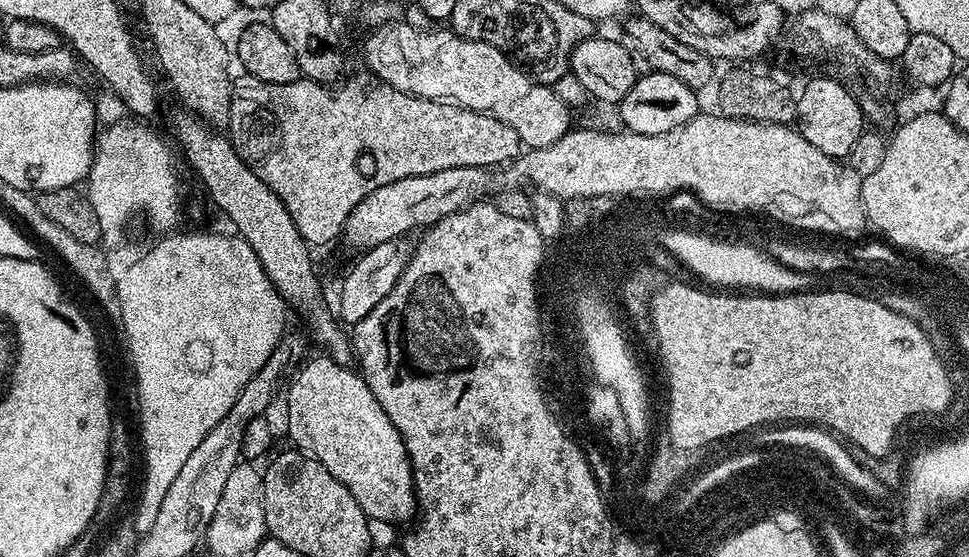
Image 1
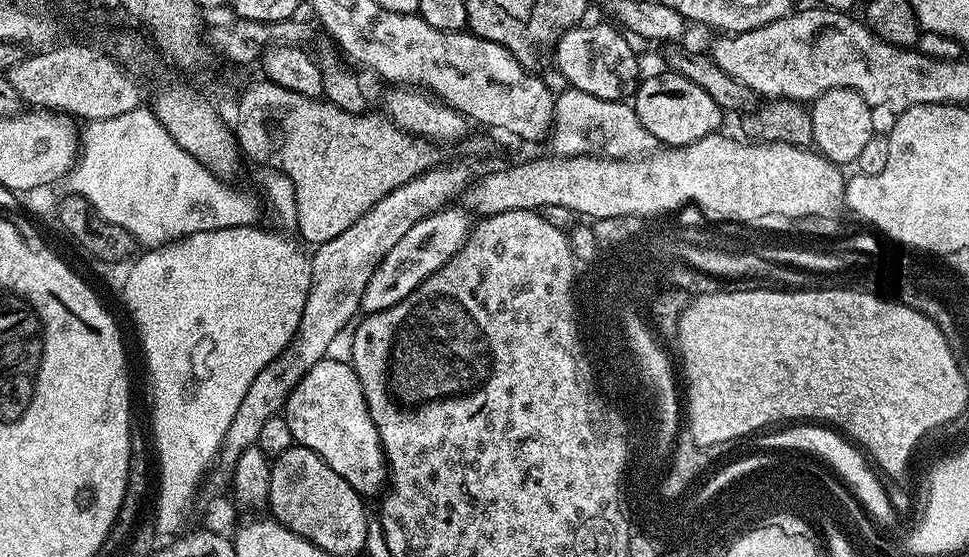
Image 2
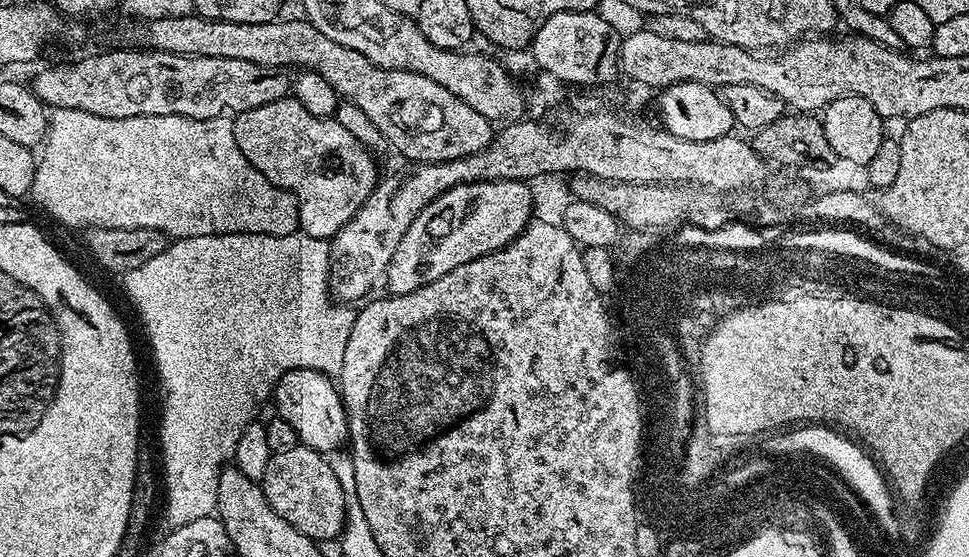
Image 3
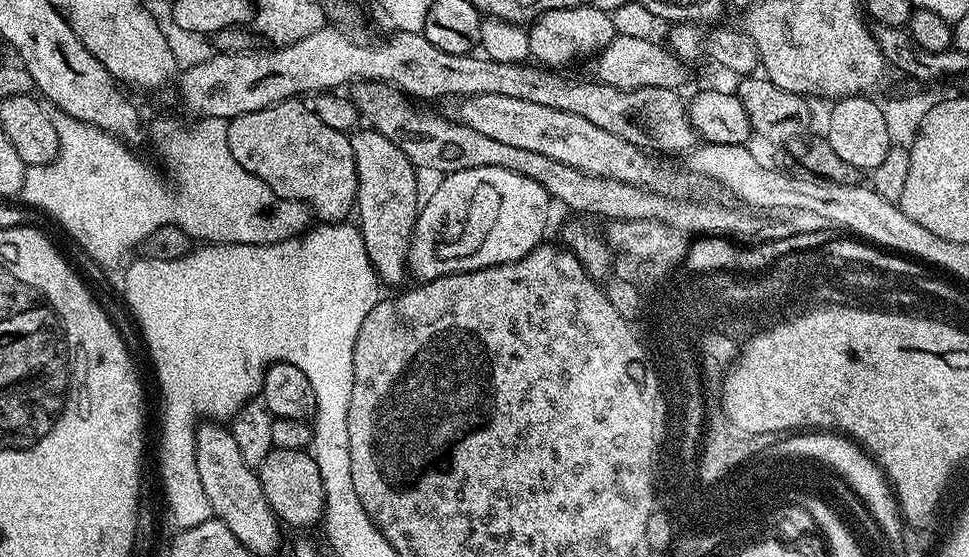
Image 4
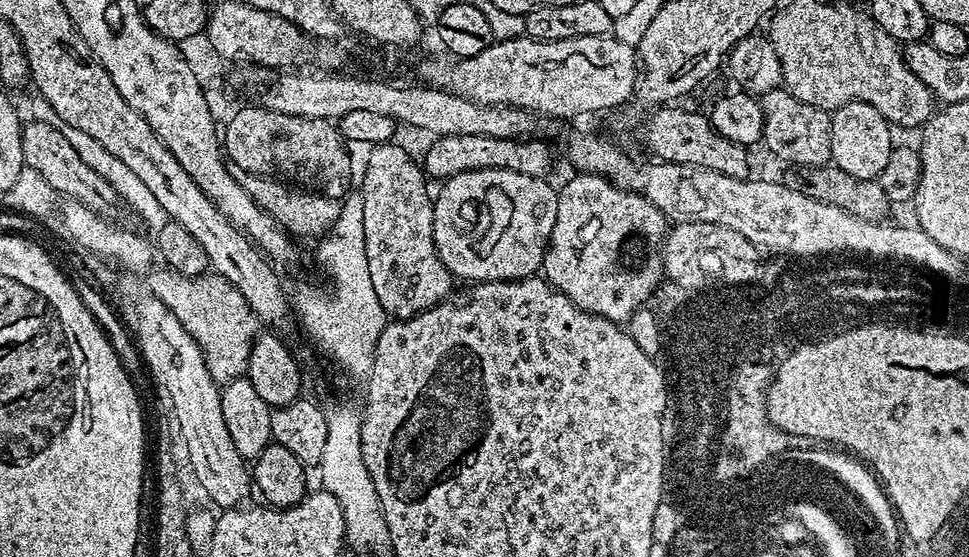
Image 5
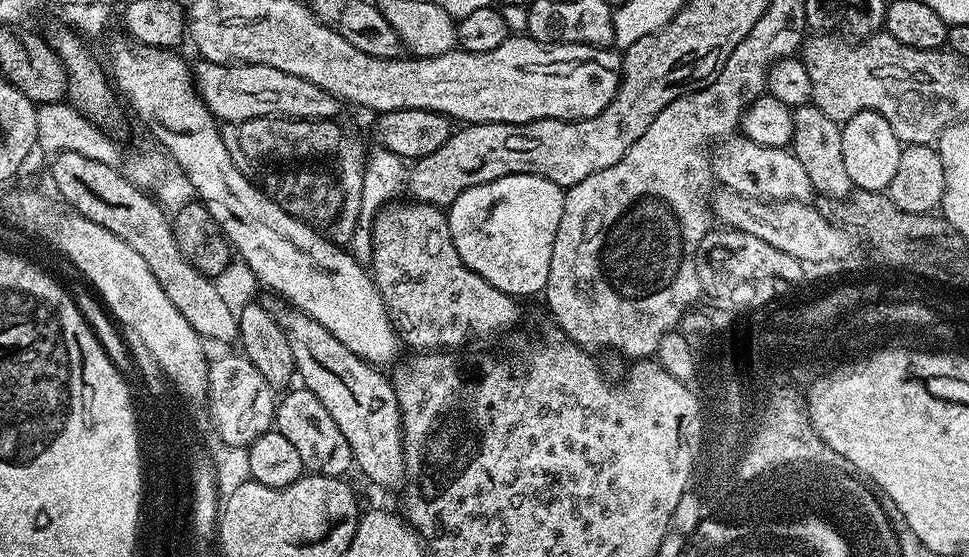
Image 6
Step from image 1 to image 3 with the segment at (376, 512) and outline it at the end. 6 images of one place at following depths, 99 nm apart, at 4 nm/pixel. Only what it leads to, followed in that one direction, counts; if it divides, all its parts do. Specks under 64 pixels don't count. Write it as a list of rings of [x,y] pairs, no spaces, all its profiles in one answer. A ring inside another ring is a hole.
[[[291,368],[289,372],[281,372],[274,389],[275,400],[275,415],[294,426],[294,434],[298,434],[303,447],[313,448],[321,454],[332,454],[349,443],[348,413],[344,411],[344,397],[341,396],[339,387],[318,369]]]

